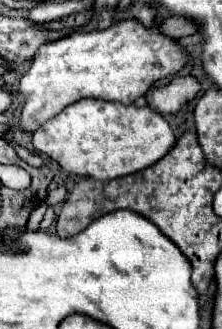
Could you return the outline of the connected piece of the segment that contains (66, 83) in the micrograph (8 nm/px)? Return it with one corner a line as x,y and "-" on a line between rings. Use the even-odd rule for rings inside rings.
157,16
151,26
145,26
137,18
131,18
113,22
105,30
77,30
71,36
43,44
37,50
31,68
19,82
25,98
21,130
35,132
43,122
57,116
63,108
79,102
81,98
103,98
133,104
157,80
183,70
189,62
189,54
177,44
175,38
161,34
161,22
163,18

